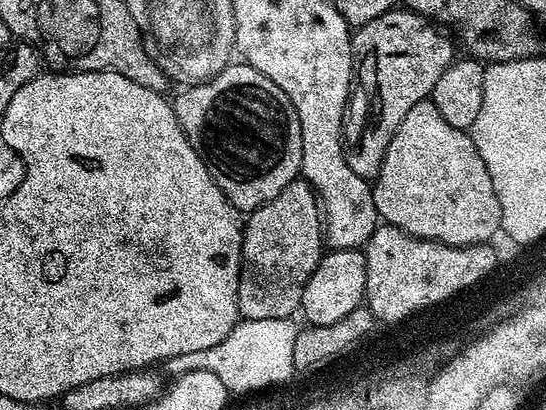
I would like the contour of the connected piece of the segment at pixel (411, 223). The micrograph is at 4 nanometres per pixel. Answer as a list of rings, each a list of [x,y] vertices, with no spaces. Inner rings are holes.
[[[429,100],[413,104],[413,108],[405,112],[405,120],[401,120],[401,128],[397,128],[385,152],[379,177],[374,179],[373,193],[376,215],[386,225],[401,228],[406,234],[418,238],[444,242],[450,246],[490,243],[499,222],[497,192],[493,188],[489,168],[485,168],[485,160],[481,160],[477,152],[474,138],[468,131],[458,130],[453,128],[453,124],[448,124]]]

